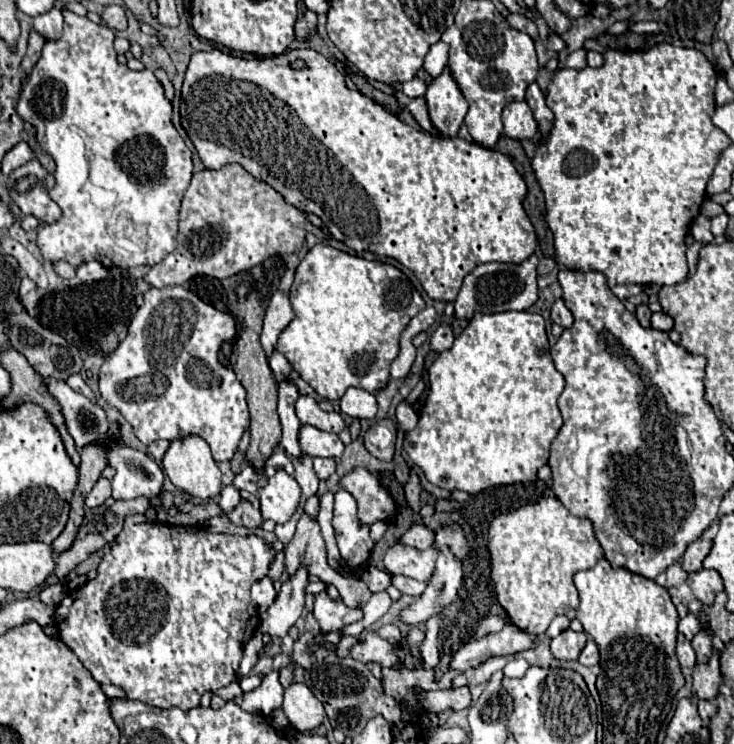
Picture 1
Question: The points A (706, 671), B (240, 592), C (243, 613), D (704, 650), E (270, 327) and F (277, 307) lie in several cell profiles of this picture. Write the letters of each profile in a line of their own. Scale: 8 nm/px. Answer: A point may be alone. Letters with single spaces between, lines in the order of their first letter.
A
B C
D
E F

